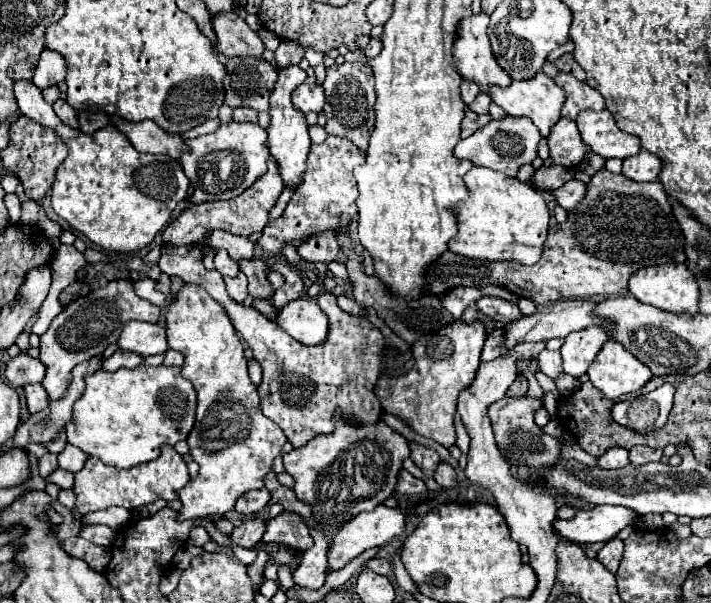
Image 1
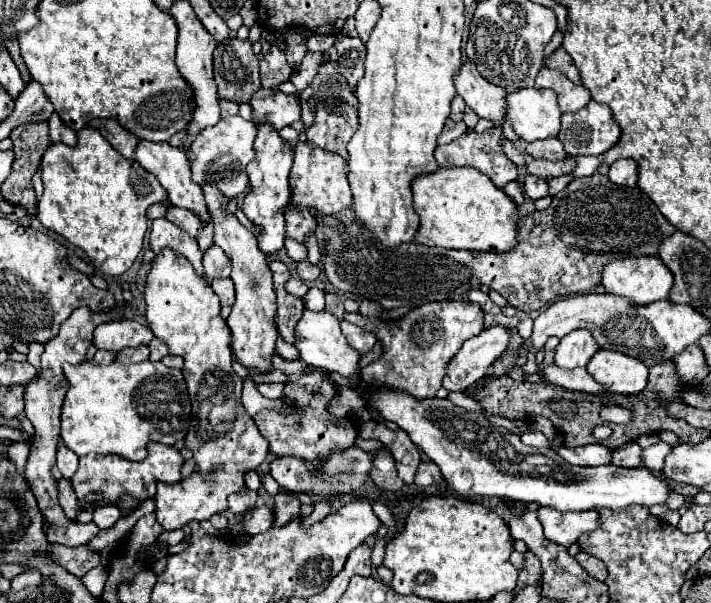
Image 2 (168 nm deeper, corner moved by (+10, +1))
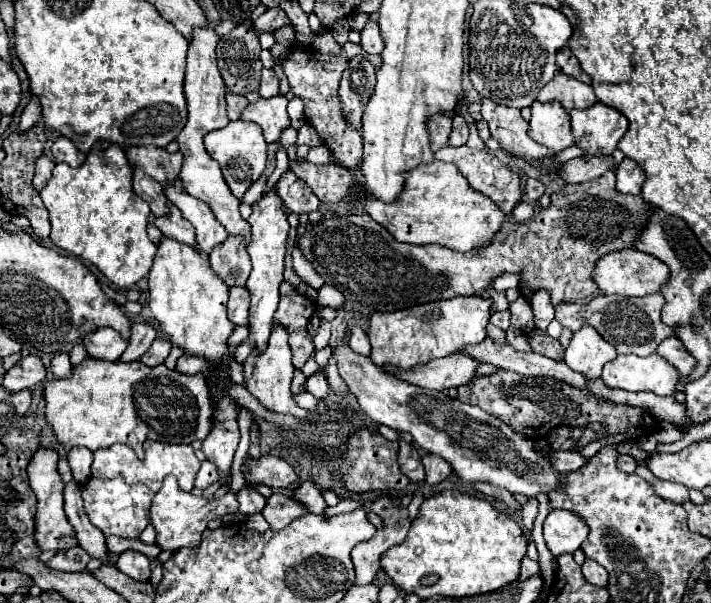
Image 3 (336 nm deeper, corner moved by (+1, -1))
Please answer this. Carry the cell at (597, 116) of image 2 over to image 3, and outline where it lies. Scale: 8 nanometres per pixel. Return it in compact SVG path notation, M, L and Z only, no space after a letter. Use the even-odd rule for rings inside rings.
M595 102L583 110L571 110L571 126L577 146L585 150L587 156L609 156L617 148L617 142L627 132L627 118L615 108Z

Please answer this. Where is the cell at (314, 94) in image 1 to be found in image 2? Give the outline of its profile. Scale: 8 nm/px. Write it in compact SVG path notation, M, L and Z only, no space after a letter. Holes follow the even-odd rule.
M260 88L252 96L250 104L254 108L254 124L268 118L276 130L300 120L302 116L300 98L296 94L284 94L280 90Z

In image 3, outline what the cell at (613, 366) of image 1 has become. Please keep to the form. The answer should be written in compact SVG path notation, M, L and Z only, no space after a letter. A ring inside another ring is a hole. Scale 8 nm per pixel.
M659 354L651 356L617 356L603 366L601 380L609 388L627 392L653 392L657 396L673 396L679 382L679 374Z

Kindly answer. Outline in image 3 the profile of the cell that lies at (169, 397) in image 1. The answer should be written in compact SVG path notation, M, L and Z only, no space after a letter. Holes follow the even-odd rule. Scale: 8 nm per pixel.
M87 358L83 360L79 366L73 368L73 376L71 378L65 378L65 380L51 380L51 382L45 382L43 386L43 396L45 396L45 420L49 422L57 442L61 442L63 446L67 448L73 448L73 446L85 446L89 448L91 452L95 452L97 448L107 448L115 442L119 444L127 444L135 450L137 458L143 458L143 442L149 438L149 440L161 440L161 442L167 442L167 444L191 444L195 440L205 440L209 436L209 430L211 430L211 416L213 416L213 402L211 402L211 394L209 394L209 388L207 388L207 380L203 378L203 374L195 374L195 376L187 376L187 374L181 374L181 372L173 372L169 370L165 364L159 364L159 366L145 366L143 362L107 362L107 360L93 360L93 358Z

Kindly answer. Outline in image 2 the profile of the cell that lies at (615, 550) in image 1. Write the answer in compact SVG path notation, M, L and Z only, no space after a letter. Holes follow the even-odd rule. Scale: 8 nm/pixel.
M580 552L578 556L576 556L576 560L588 570L588 574L590 576L594 576L594 578L598 578L598 580L606 580L606 576L608 576L608 568L606 568L606 564L602 562L602 560L596 560L596 556L588 556L588 552Z

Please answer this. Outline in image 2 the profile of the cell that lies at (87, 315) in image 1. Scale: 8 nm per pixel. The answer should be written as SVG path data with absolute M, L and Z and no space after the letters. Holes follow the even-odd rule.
M116 306L108 312L92 312L90 308L76 308L76 312L72 312L72 316L60 326L58 336L54 336L50 342L44 344L44 354L42 354L42 362L40 362L40 376L30 380L30 384L26 386L26 392L24 392L26 416L34 424L36 436L32 442L32 450L30 450L30 458L25 465L24 475L32 486L32 492L38 500L38 506L40 506L44 518L50 522L50 528L46 532L48 542L58 542L58 544L66 544L66 546L80 546L80 544L88 544L100 532L100 528L94 522L78 524L78 522L66 518L66 514L60 508L58 498L56 498L58 492L56 492L56 480L52 476L51 468L56 463L56 446L58 446L58 438L60 438L60 408L62 408L64 392L66 392L66 380L64 380L62 364L86 360L86 350L92 344L94 328L98 324L108 322L108 320L132 320L134 314L136 314L136 310L132 306Z

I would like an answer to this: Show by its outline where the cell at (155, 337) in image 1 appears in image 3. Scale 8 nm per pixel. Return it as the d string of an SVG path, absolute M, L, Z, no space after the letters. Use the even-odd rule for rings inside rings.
M99 328L97 332L87 334L87 336L83 338L83 346L85 346L89 358L115 362L115 360L119 360L119 356L121 356L123 350L127 348L127 340L123 340L123 338L117 334L117 330Z

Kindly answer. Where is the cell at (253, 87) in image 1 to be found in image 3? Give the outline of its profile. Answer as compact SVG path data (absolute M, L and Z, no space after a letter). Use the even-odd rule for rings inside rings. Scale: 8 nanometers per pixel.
M251 20L237 24L237 28L217 42L217 64L225 86L233 94L247 94L259 88L263 68L259 52L261 46Z

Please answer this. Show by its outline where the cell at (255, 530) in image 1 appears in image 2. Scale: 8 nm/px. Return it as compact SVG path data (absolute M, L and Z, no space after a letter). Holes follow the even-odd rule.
M256 506L244 514L244 532L248 536L266 532L272 526L272 520L274 520L274 516L268 506Z

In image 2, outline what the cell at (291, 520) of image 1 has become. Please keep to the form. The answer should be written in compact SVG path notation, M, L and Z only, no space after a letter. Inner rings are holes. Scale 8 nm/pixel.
M278 492L274 496L274 526L288 524L300 516L300 502L290 496L290 492Z

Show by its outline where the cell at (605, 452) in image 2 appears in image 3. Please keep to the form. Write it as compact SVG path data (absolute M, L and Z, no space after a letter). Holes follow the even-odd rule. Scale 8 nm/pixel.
M559 450L559 452L553 452L553 466L557 472L569 472L569 470L577 470L581 466L587 464L587 458L581 456L577 450Z

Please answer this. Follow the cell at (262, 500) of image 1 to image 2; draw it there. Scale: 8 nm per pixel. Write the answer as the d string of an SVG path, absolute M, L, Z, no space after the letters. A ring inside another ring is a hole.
M242 488L240 492L228 496L228 502L230 502L230 512L234 514L244 514L248 512L250 508L256 506L256 500L258 500L258 494L254 490L248 490L248 488Z

